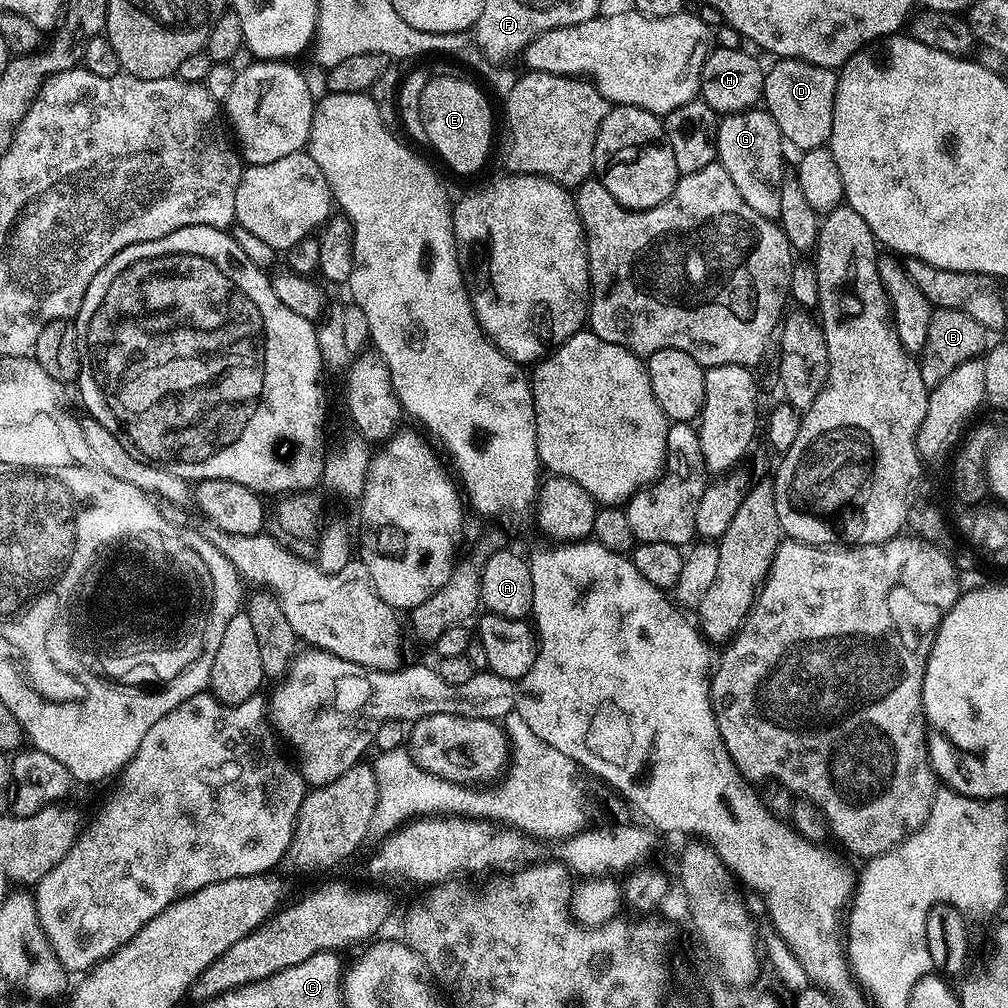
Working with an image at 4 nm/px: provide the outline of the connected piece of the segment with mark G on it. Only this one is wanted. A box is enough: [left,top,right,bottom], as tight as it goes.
[716,107,786,220]

